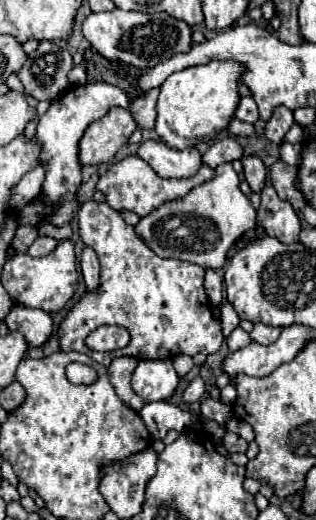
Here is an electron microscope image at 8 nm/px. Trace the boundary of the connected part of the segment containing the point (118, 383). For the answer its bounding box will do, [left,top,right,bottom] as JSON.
[109,357,145,411]

